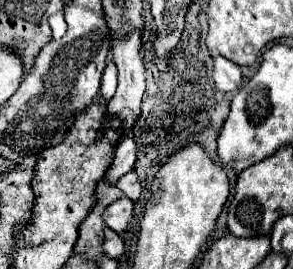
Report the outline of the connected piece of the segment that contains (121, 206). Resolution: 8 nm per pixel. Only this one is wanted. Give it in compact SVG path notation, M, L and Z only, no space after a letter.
M120 197L118 201L110 203L104 211L104 223L116 233L128 229L130 217L132 217L132 201L128 197Z

